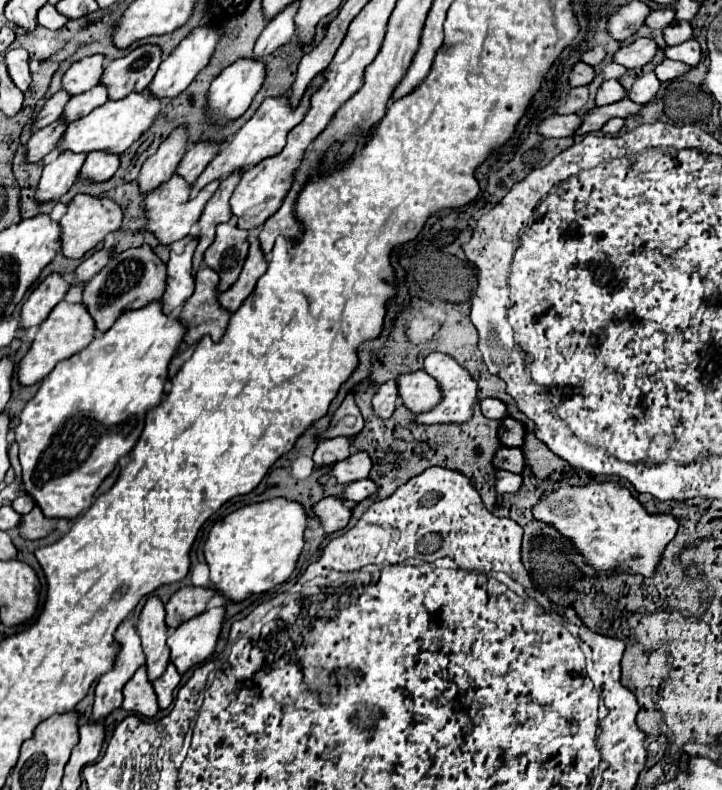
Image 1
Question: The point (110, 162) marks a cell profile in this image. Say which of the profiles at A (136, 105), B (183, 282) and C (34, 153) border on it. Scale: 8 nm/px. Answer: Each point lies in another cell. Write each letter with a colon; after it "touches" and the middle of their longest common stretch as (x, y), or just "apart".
A: touches (102, 153)
B: apart
C: apart

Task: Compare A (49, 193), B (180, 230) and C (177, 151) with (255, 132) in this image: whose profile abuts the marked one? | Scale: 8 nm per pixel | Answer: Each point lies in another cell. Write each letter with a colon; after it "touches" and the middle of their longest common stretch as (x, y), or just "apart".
A: apart
B: touches (201, 189)
C: apart

